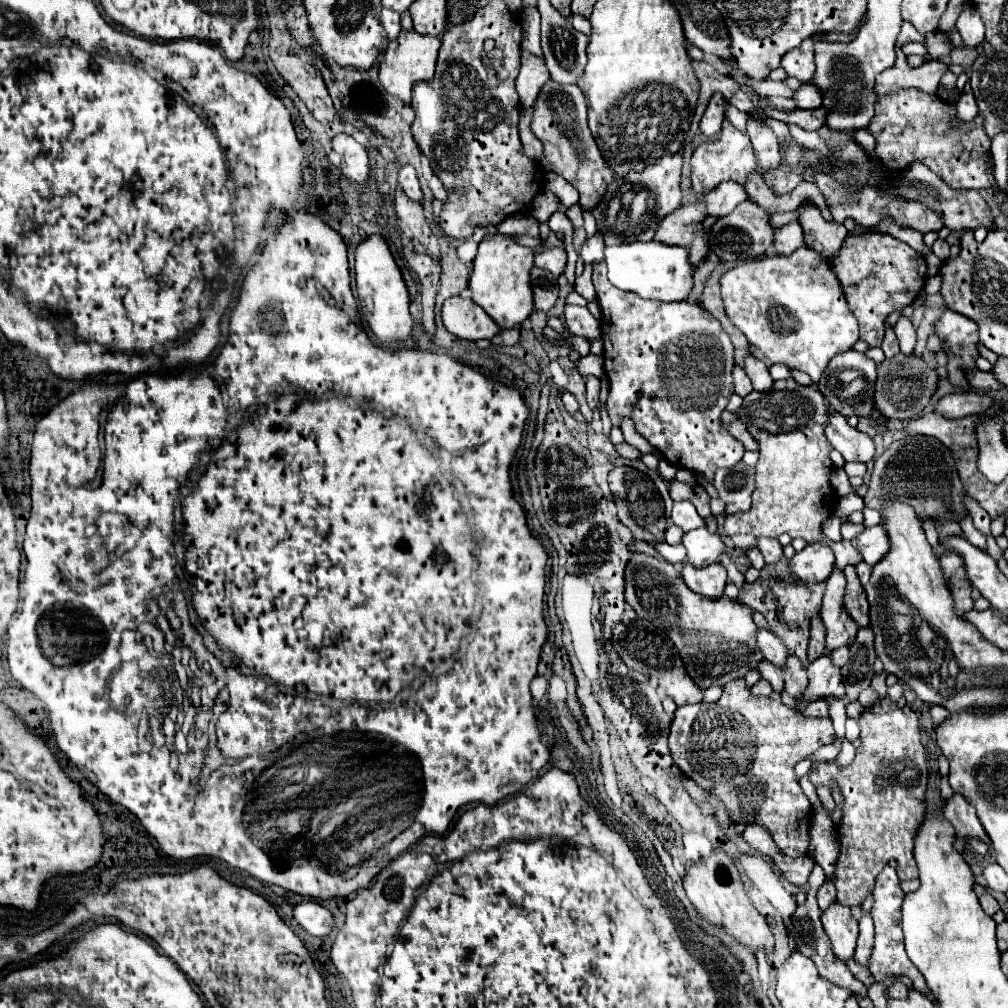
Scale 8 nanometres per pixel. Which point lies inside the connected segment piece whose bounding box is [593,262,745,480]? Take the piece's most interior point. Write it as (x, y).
(669, 366)

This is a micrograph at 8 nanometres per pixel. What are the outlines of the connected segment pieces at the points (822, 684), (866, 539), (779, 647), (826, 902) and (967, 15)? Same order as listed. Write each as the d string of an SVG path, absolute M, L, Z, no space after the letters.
M821 656L819 660L815 660L813 664L807 666L809 668L809 684L803 690L803 694L797 700L797 708L795 710L803 710L805 706L809 706L815 700L831 700L831 698L841 698L845 696L845 686L841 682L841 672L839 668L835 668L831 664L829 656Z
M881 524L871 526L871 528L863 528L853 538L853 542L857 544L857 548L863 556L863 562L869 566L877 564L877 560L881 556L885 556L885 548L889 548L889 540L885 540L885 528L881 528Z
M765 628L757 630L757 648L765 656L765 660L769 660L775 666L781 666L787 658L787 648L781 644L781 640L777 640L777 636L773 636Z
M827 880L819 890L817 890L817 902L821 910L827 910L833 902L835 902L835 892L833 892L833 884Z
M969 4L969 8L965 8L965 12L961 12L961 16L957 18L957 30L963 36L965 46L969 46L969 48L983 42L985 24L983 24L979 10L973 4Z

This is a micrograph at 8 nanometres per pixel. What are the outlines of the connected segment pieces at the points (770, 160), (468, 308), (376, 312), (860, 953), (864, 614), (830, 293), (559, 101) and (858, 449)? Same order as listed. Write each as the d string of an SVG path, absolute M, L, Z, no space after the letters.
M751 118L747 120L747 134L751 138L751 144L755 148L755 156L759 160L759 174L765 172L773 172L779 168L781 162L781 154L779 154L779 144L777 144L777 136L771 132L771 128L763 126L763 120Z
M453 296L443 304L443 324L459 340L491 340L499 328L471 298Z
M369 236L357 246L355 280L357 280L357 296L361 302L361 314L367 320L375 338L379 342L395 342L409 338L413 330L413 318L409 314L409 292L389 252L389 246L381 236Z
M863 916L859 920L859 940L857 940L857 948L855 948L855 956L853 960L867 968L869 966L869 956L871 956L871 950L873 950L873 920L871 916Z
M853 566L845 568L845 578L847 578L847 588L843 596L843 608L847 614L855 620L859 628L869 626L869 604L867 604L867 594L859 582L859 576Z
M799 248L791 256L775 254L737 264L727 274L723 274L721 296L729 320L747 336L751 346L763 352L763 358L769 364L779 362L791 370L801 370L809 374L813 382L821 378L821 372L835 354L851 350L851 346L859 340L857 320L849 312L835 274L829 272L829 264L825 264L825 260L817 260L817 254L809 252L809 248Z
M549 80L535 104L533 104L533 120L531 120L531 132L543 142L545 156L539 160L539 164L545 164L547 170L561 174L567 182L571 182L579 194L581 194L581 206L583 210L589 210L599 204L601 196L607 190L607 184L615 178L613 172L603 162L603 156L587 128L587 104L583 98L583 92L579 86L569 84L561 86L553 80Z
M829 406L827 410L827 424L825 424L825 436L833 448L837 448L845 460L859 460L869 462L875 454L873 440L863 434L861 430L849 426L847 418L841 416L835 408Z

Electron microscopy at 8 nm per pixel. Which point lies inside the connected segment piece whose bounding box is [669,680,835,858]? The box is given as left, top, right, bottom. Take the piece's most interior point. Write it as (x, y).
(742, 749)

